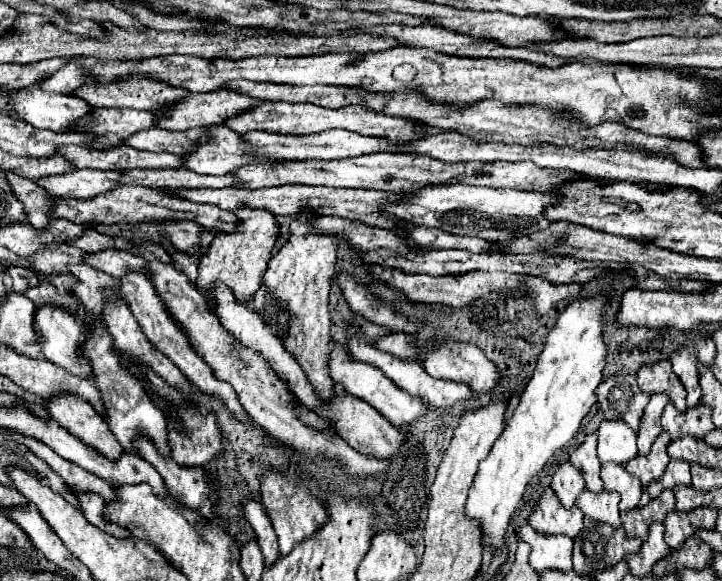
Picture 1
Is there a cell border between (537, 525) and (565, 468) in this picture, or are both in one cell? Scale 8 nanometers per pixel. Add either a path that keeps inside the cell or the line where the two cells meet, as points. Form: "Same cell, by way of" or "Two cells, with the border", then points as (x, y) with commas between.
Two cells, with the border (550, 487), (554, 490), (554, 493), (556, 493), (556, 495), (558, 496), (560, 503), (566, 509), (570, 510), (572, 507), (575, 506)

